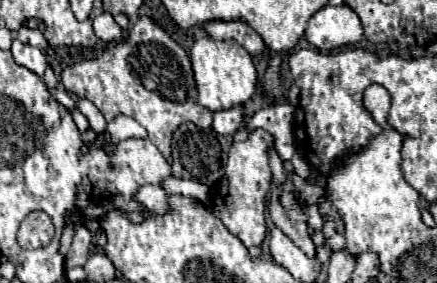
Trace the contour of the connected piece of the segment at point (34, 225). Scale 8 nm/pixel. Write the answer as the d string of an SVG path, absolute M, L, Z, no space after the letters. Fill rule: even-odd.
M31 212L17 232L17 244L21 248L43 248L53 240L53 234L53 222L45 212Z

